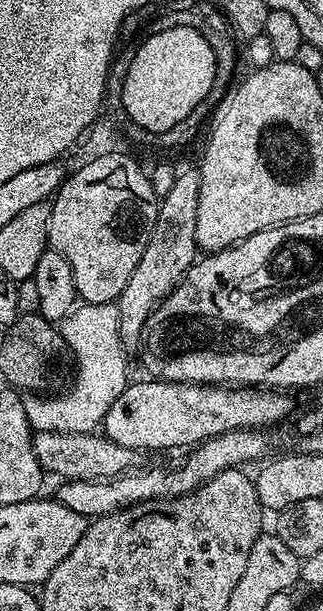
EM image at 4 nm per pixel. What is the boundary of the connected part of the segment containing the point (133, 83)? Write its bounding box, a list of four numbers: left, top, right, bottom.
[119,27,217,137]

